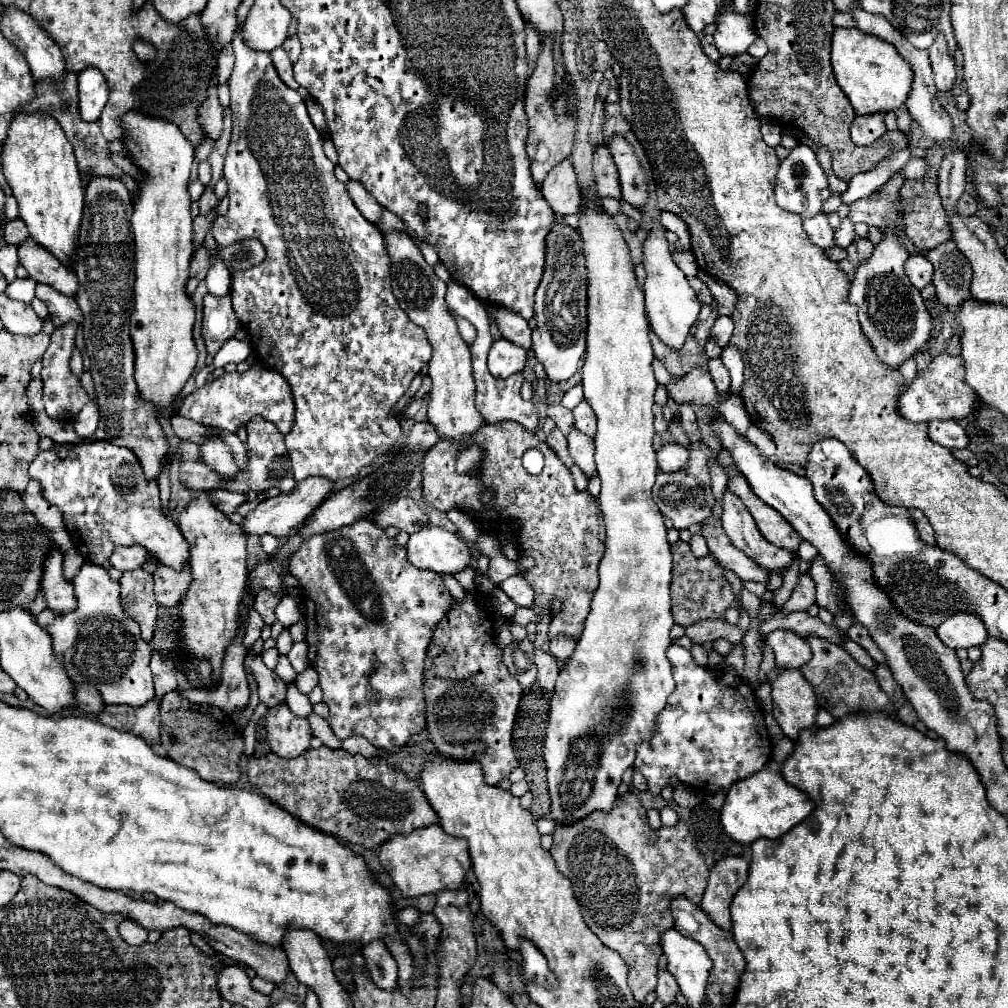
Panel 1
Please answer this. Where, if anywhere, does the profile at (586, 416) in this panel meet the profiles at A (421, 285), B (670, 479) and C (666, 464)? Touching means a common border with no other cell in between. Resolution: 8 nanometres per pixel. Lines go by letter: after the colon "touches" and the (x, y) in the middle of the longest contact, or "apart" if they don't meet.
A: apart
B: apart
C: apart

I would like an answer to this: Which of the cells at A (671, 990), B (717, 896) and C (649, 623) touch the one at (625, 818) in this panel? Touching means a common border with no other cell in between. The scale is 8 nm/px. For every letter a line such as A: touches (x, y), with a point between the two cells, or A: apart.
A: touches (657, 980)
B: touches (706, 885)
C: touches (590, 812)

